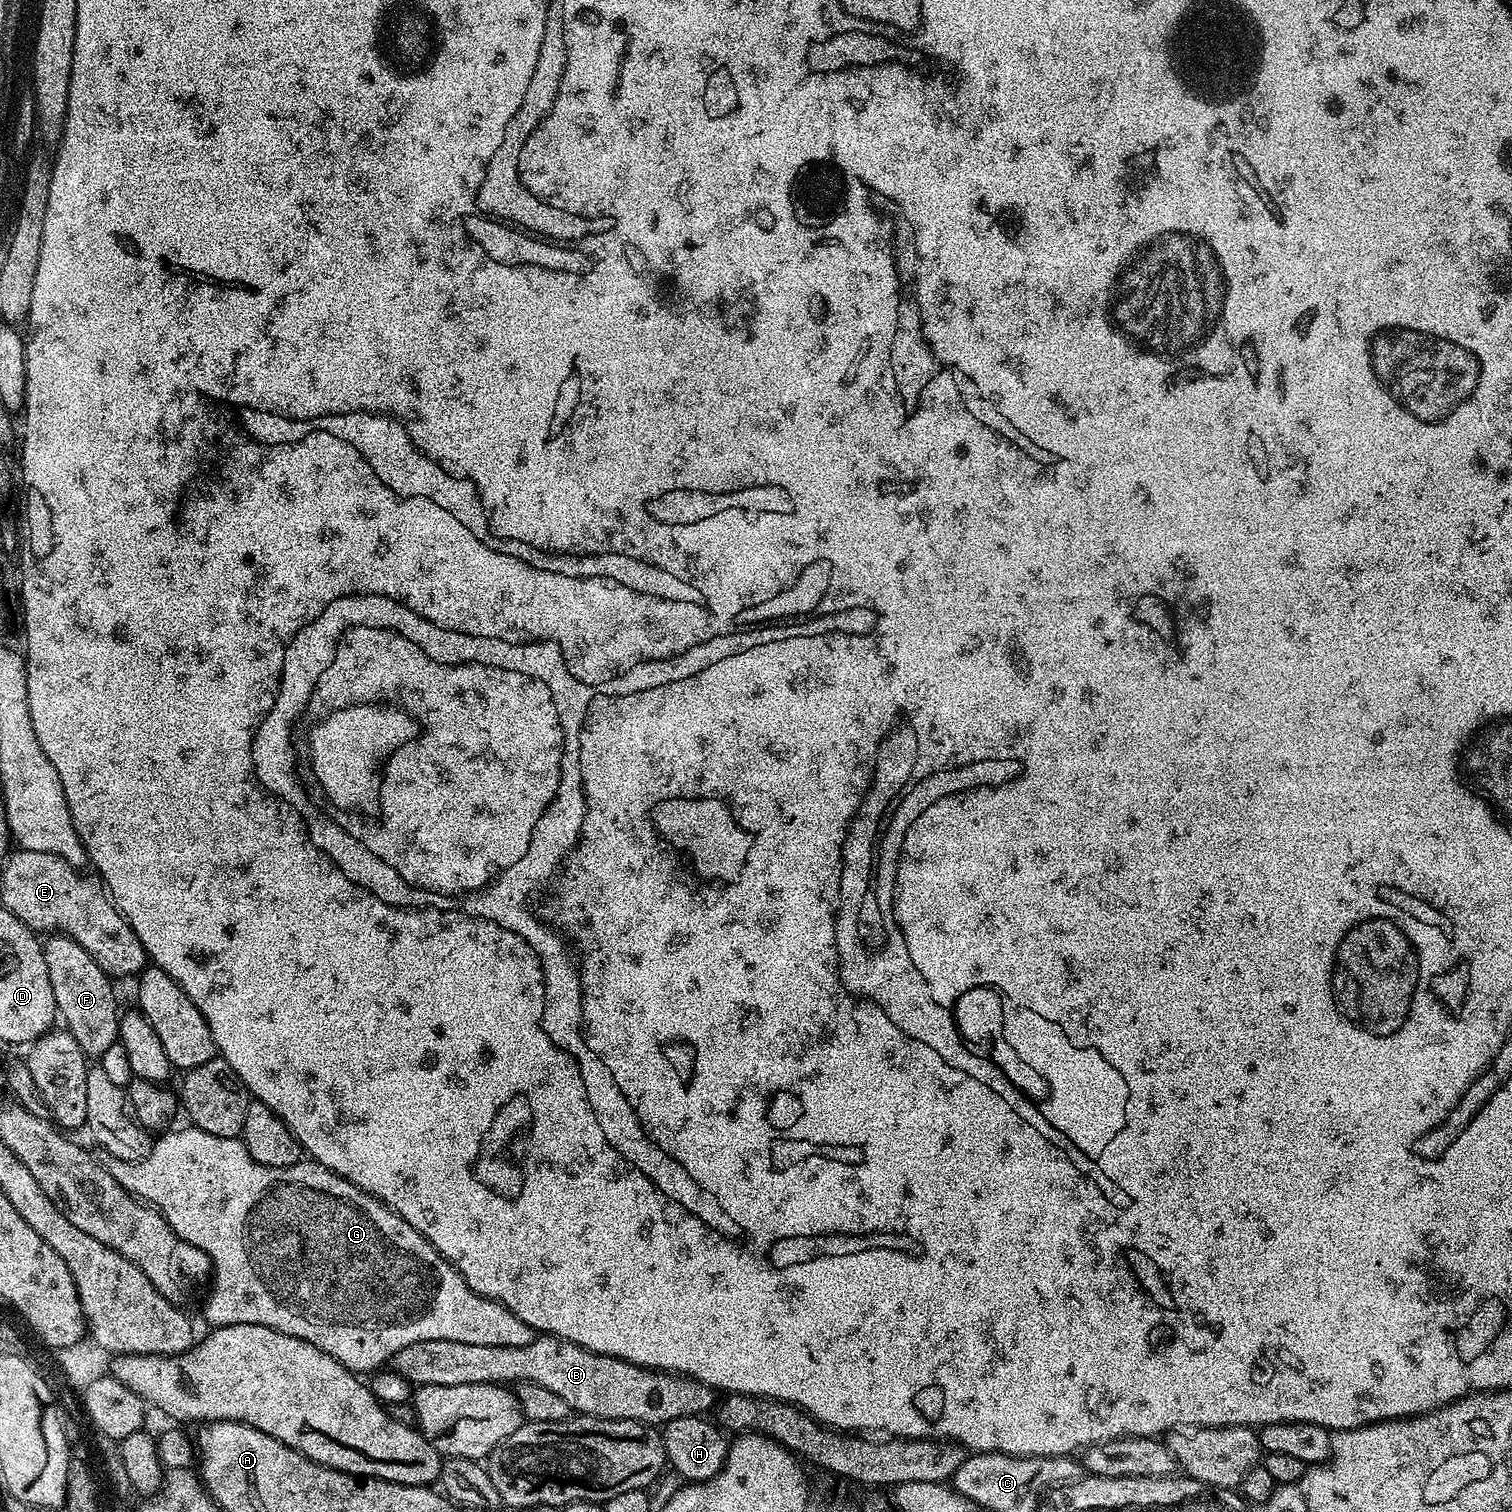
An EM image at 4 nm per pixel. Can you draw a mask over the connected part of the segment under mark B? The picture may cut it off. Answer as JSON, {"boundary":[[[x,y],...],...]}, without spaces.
{"boundary":[[[547,1334],[537,1335],[536,1340],[526,1346],[470,1346],[470,1342],[445,1340],[410,1342],[410,1346],[398,1350],[398,1354],[392,1356],[390,1368],[391,1371],[402,1374],[402,1378],[409,1380],[416,1388],[471,1384],[515,1386],[521,1382],[534,1382],[538,1386],[546,1386],[546,1390],[551,1390],[553,1394],[558,1394],[558,1398],[569,1404],[573,1413],[597,1416],[603,1420],[637,1420],[638,1423],[649,1426],[663,1426],[674,1418],[711,1413],[718,1400],[717,1393],[710,1386],[692,1379],[691,1376],[643,1368],[634,1362],[591,1352],[574,1342],[559,1340],[557,1336]]]}

